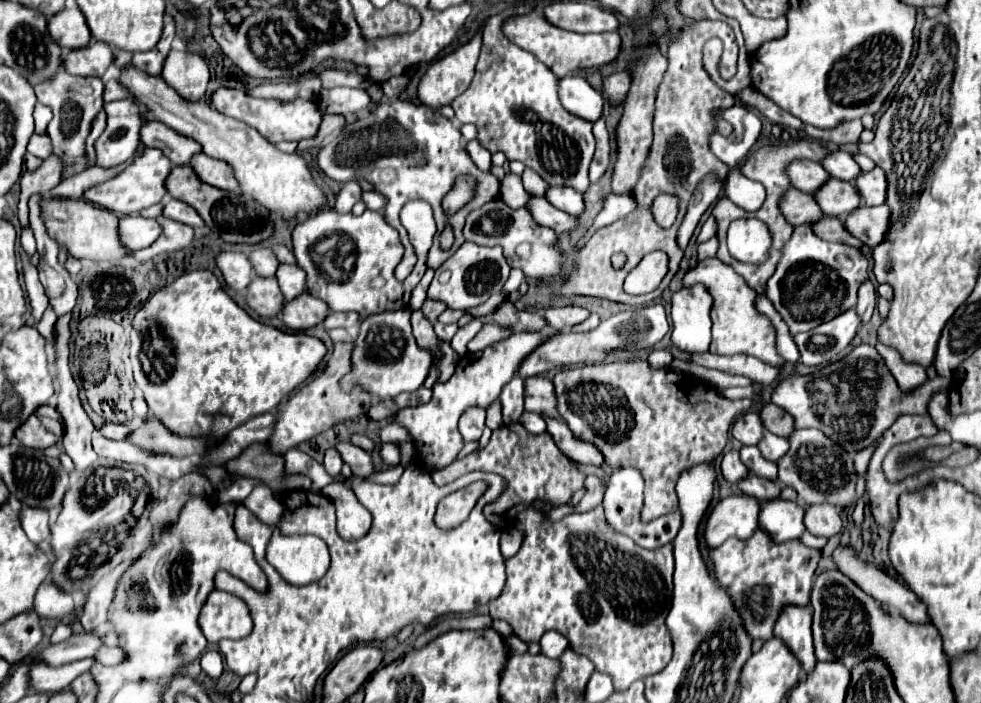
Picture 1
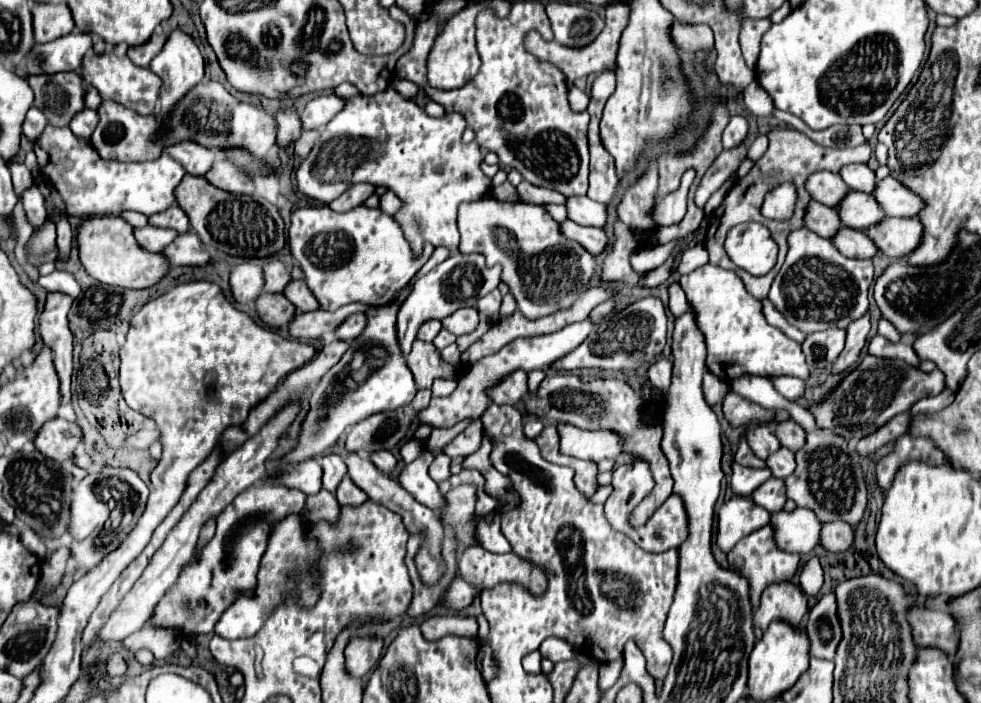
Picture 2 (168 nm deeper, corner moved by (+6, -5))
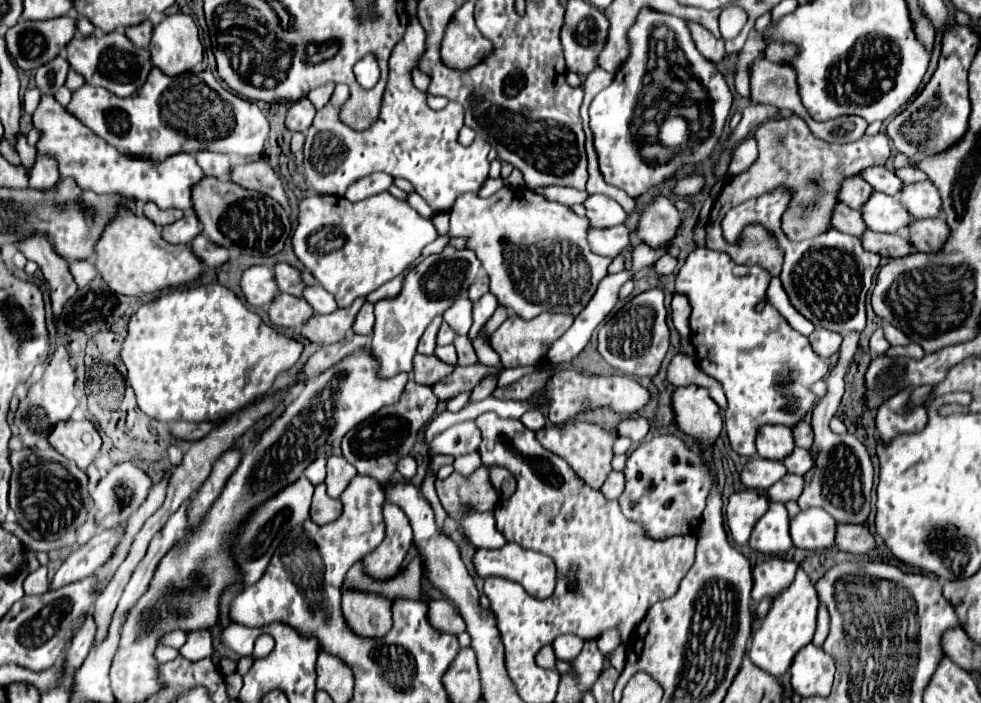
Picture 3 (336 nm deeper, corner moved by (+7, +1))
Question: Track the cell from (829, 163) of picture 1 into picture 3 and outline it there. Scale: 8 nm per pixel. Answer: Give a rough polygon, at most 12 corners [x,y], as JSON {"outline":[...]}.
{"outline":[[869,167],[861,177],[875,191],[897,195],[903,183],[885,167]]}

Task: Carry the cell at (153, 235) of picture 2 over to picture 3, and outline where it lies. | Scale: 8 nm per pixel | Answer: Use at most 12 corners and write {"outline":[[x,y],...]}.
{"outline":[[187,213],[161,229],[169,243],[189,243],[201,233],[197,217]]}

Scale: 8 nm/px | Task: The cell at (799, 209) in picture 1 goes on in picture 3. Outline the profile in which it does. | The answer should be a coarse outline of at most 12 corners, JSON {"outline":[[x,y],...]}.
{"outline":[[843,203],[833,207],[833,229],[861,237],[867,225],[861,213]]}

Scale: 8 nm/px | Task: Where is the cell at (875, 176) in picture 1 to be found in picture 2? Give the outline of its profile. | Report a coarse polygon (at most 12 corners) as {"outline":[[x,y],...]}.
{"outline":[[894,177],[874,197],[890,217],[916,217],[924,199]]}

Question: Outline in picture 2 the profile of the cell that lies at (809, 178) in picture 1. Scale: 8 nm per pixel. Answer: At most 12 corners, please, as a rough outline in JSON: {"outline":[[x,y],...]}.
{"outline":[[814,173],[806,187],[816,201],[838,207],[850,193],[842,177]]}

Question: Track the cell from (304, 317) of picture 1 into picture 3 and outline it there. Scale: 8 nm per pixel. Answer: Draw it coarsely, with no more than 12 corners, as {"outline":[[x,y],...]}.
{"outline":[[365,299],[329,315],[315,313],[301,335],[321,345],[341,341]]}

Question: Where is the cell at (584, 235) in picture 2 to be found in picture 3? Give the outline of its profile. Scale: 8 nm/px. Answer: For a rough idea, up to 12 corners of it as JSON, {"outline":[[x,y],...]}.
{"outline":[[589,227],[589,247],[597,255],[617,257],[629,245],[629,229]]}

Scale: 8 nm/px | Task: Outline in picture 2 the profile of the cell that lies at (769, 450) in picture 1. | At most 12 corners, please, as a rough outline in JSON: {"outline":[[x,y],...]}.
{"outline":[[778,449],[766,465],[772,477],[786,479],[796,469],[794,453]]}

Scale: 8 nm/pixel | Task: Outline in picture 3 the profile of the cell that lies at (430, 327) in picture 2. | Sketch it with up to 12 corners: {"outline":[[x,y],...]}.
{"outline":[[435,317],[425,329],[417,351],[433,355],[435,335],[441,317]]}

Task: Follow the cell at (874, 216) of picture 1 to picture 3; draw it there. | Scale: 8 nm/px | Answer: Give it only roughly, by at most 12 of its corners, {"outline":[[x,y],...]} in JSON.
{"outline":[[943,217],[915,219],[909,243],[925,253],[941,249],[949,227]]}

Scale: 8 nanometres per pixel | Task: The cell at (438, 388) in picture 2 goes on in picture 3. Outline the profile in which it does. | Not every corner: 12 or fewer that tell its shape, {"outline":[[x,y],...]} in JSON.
{"outline":[[483,363],[457,365],[449,377],[433,385],[437,399],[473,391],[499,369]]}

